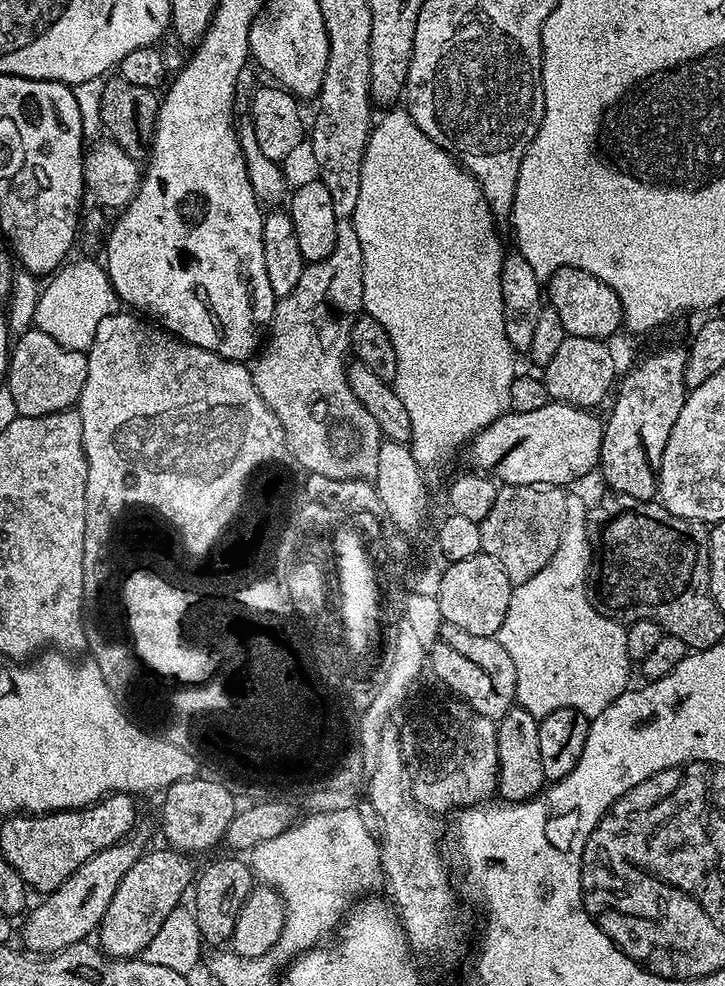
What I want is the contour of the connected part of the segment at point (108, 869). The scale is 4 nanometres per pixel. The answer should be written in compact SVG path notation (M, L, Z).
M125 838L119 844L94 854L94 858L82 862L82 866L78 866L78 870L74 870L74 874L70 874L70 878L66 878L62 886L47 893L41 899L44 901L23 917L24 929L21 932L19 929L18 936L21 936L21 945L27 951L43 956L52 955L66 946L88 940L91 932L93 935L99 929L106 914L106 906L110 906L114 890L118 890L118 882L126 878L126 870L130 870L130 866L134 866L134 862L138 862L142 854L139 842L132 839Z

